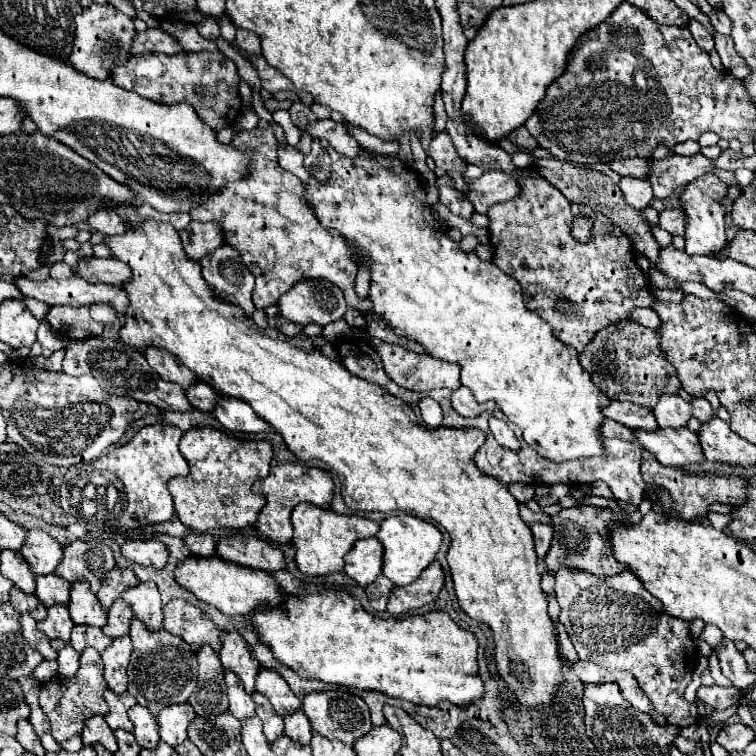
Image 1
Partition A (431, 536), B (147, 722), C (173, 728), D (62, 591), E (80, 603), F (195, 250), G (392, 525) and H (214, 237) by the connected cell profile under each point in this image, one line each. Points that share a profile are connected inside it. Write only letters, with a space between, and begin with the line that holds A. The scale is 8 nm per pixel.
A G
B
C
D
E
F H

